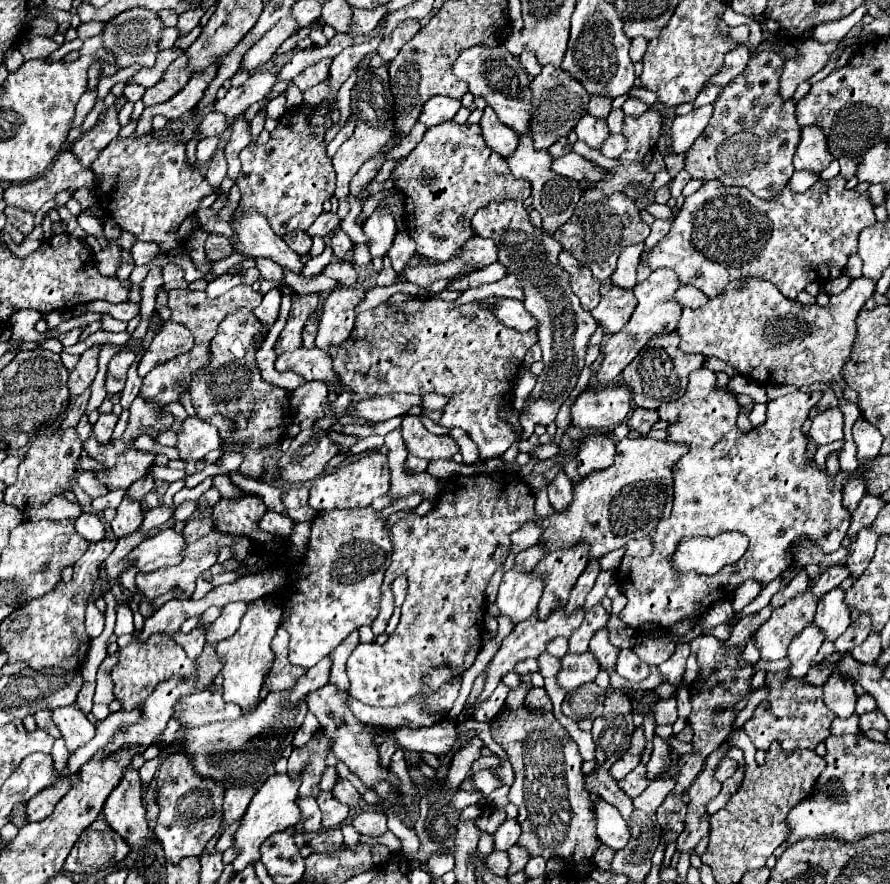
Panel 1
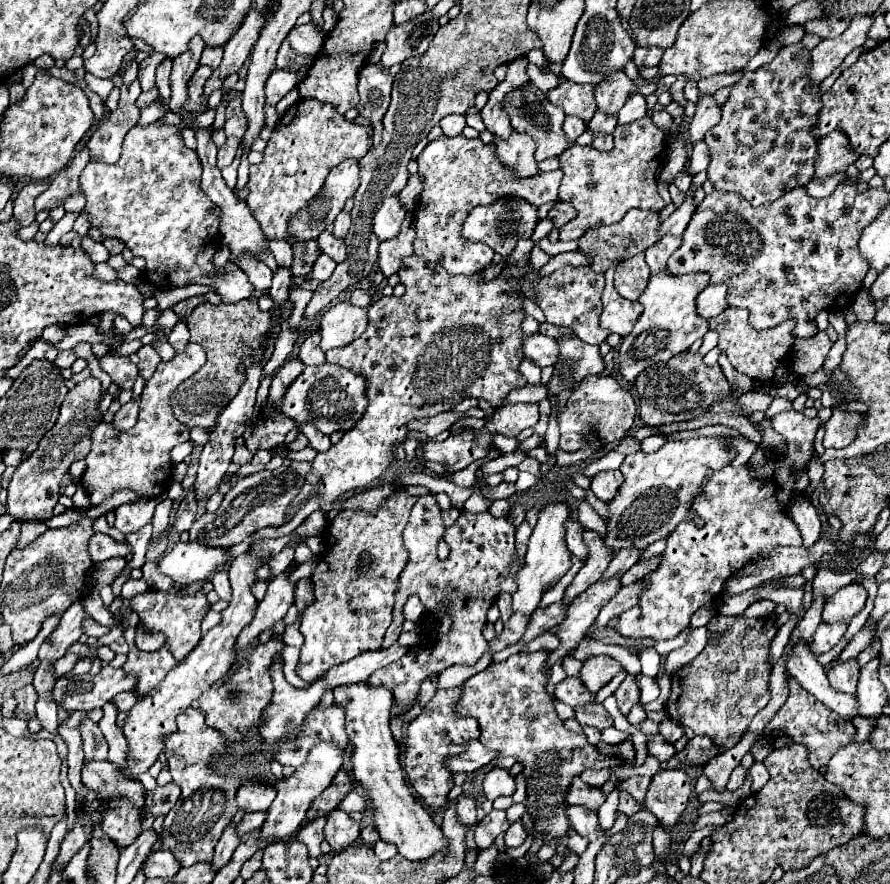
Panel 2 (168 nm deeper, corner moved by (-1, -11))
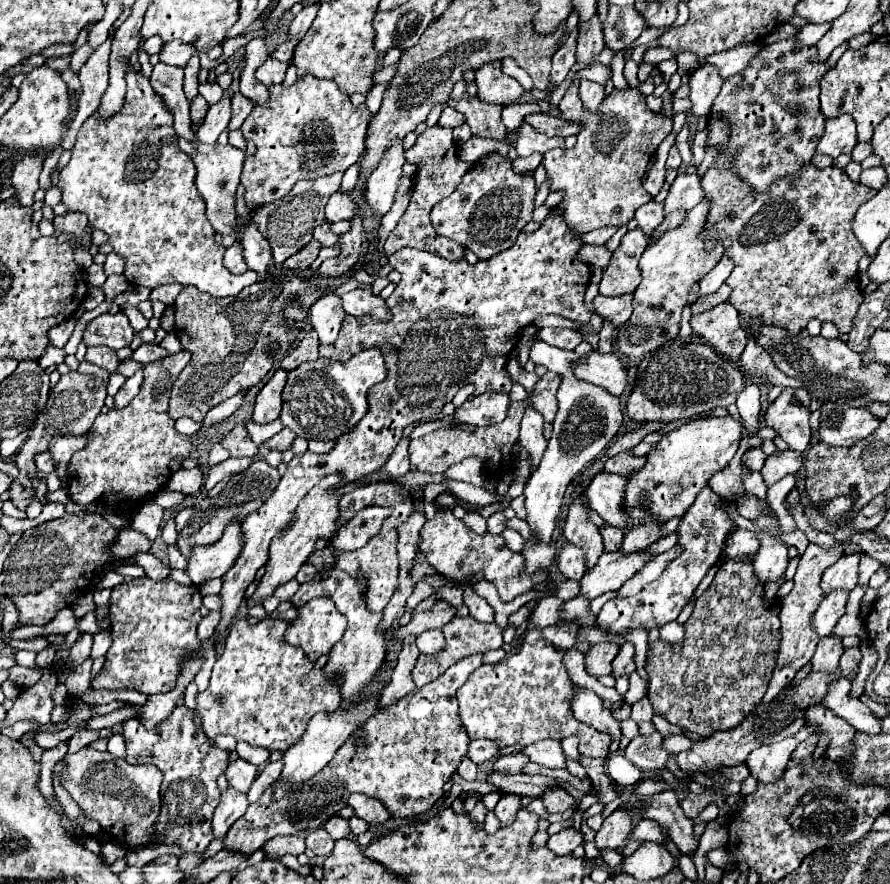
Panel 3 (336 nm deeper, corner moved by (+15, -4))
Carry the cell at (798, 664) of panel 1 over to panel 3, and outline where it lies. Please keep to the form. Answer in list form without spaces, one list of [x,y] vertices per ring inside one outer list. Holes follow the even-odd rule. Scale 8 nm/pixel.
[[[836,590],[836,592],[830,592],[818,606],[812,622],[814,622],[814,628],[818,632],[818,636],[828,636],[832,634],[834,626],[838,624],[840,616],[844,614],[846,610],[846,600],[848,600],[848,592],[844,590]]]

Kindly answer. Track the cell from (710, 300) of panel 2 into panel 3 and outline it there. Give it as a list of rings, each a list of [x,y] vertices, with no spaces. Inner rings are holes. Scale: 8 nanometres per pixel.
[[[722,258],[702,280],[700,280],[700,296],[706,296],[706,294],[714,294],[724,282],[726,278],[730,276],[734,268],[734,262],[730,258]]]

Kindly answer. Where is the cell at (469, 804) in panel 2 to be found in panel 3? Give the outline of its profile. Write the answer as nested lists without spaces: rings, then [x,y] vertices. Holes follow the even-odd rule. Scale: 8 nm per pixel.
[[[464,756],[462,758],[462,762],[460,762],[460,768],[456,770],[458,774],[460,774],[460,778],[466,778],[466,780],[474,780],[476,778],[476,772],[478,772],[478,768],[476,768],[476,764],[468,758],[468,756]]]

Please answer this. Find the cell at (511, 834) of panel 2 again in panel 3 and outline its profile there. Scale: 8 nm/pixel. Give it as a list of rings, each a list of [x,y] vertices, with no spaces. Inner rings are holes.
[[[502,794],[500,802],[494,808],[494,814],[498,816],[500,824],[510,824],[516,816],[516,812],[520,810],[520,796],[512,796],[512,794]]]

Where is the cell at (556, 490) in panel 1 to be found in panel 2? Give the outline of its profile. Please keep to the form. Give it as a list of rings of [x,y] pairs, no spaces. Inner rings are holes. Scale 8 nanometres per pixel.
[[[570,515],[566,519],[566,523],[564,523],[564,529],[566,529],[566,545],[568,545],[568,549],[582,561],[584,555],[586,555],[586,547],[582,545],[584,527],[578,521],[574,521],[574,517]]]

